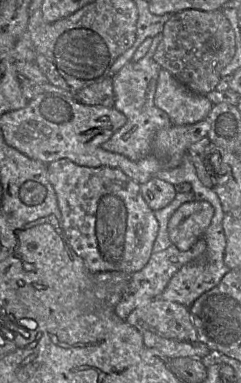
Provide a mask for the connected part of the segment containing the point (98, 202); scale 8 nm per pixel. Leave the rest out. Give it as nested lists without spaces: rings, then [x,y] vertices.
[[[58,159],[46,164],[46,171],[55,191],[64,233],[74,252],[84,260],[89,272],[120,271],[133,274],[147,264],[153,253],[158,221],[145,202],[138,183],[119,169],[79,166],[68,159]]]

